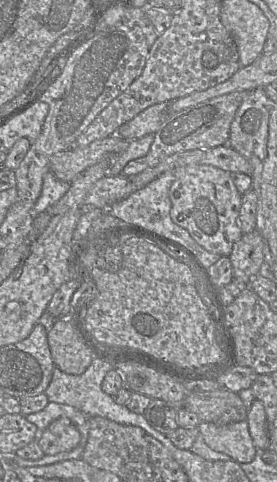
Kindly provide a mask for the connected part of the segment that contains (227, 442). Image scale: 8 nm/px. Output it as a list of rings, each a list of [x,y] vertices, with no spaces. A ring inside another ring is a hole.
[[[247,420],[229,424],[201,422],[198,429],[211,449],[228,455],[239,464],[252,462],[258,453]]]

